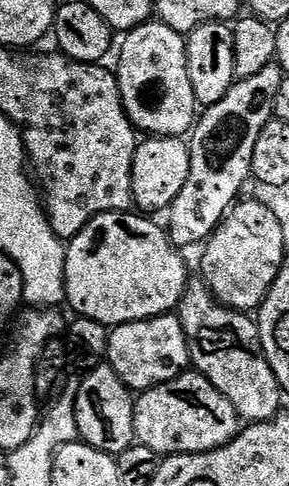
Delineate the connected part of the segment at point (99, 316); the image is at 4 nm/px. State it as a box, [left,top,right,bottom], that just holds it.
[64,211,186,327]

